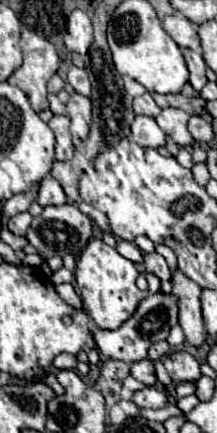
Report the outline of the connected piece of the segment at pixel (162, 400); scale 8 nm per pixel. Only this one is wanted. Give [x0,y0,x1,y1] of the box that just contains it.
[132,387,168,409]

